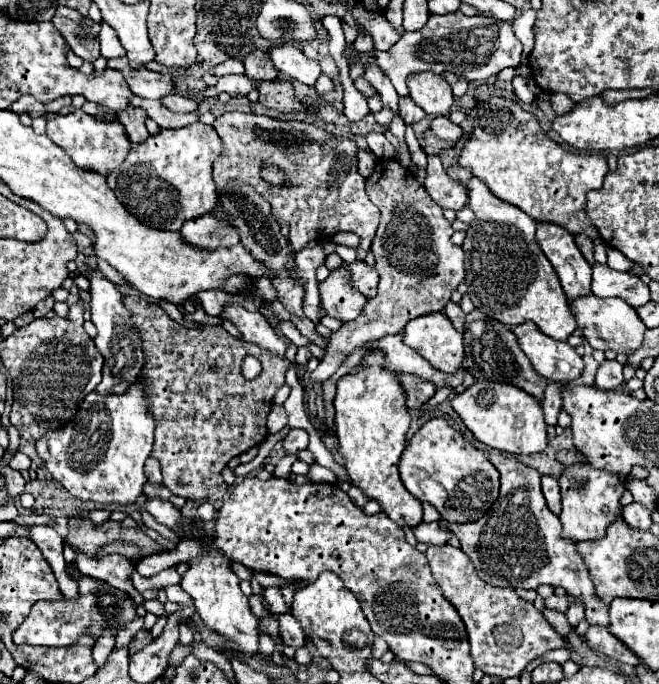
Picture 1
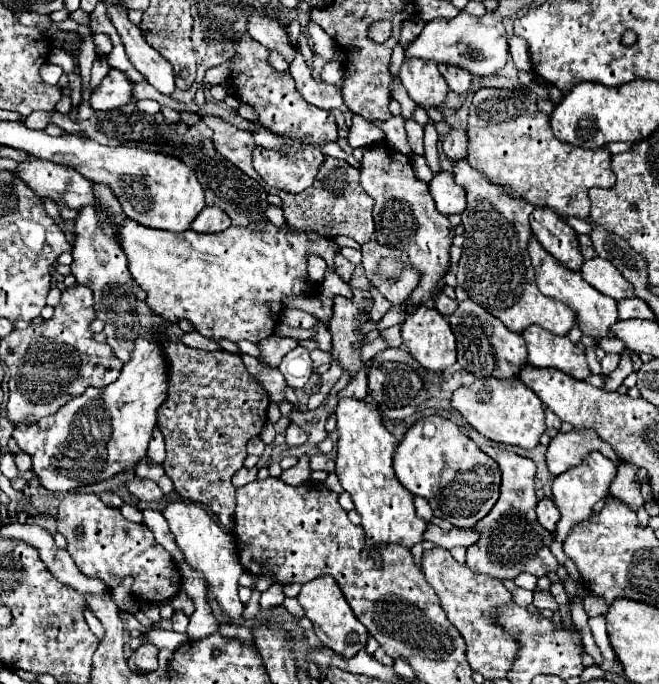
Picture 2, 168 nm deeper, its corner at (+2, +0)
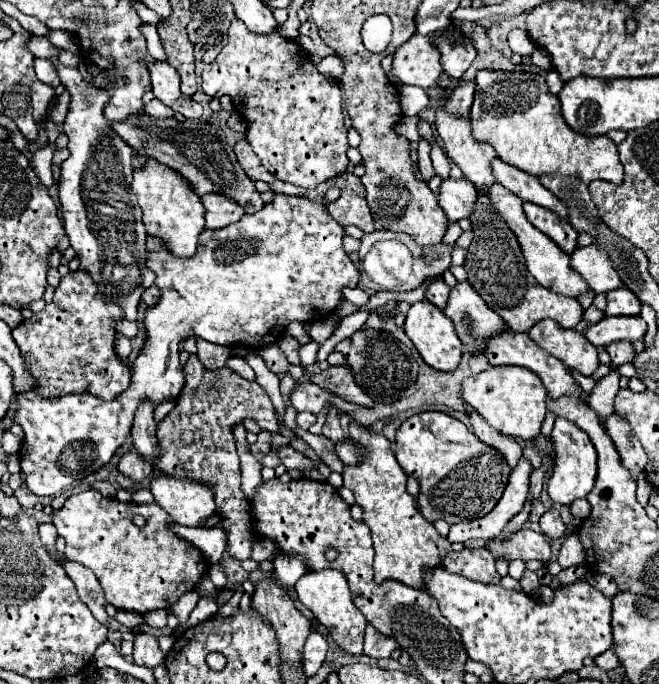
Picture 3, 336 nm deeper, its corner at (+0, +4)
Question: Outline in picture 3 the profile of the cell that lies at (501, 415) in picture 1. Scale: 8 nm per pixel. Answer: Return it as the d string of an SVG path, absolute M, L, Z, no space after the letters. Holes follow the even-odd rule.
M489 367L463 381L461 397L471 405L489 425L503 435L531 441L539 435L541 423L547 413L547 389L541 379L525 367Z

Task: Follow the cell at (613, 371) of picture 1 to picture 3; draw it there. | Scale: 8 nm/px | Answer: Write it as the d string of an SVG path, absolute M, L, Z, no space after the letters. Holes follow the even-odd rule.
M627 339L613 341L611 345L607 345L607 353L611 355L611 369L615 369L617 365L623 365L623 363L629 363L635 357L633 345Z

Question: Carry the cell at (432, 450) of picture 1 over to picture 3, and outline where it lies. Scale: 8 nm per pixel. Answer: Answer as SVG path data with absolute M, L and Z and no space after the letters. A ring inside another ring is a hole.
M435 411L413 415L401 423L395 435L395 457L403 467L403 471L411 473L419 481L417 509L429 523L435 523L437 519L445 519L449 525L455 525L467 519L479 519L487 515L499 503L511 473L509 463L497 449L479 441L461 421Z

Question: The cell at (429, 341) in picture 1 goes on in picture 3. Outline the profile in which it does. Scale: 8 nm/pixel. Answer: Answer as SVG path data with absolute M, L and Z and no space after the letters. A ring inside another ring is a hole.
M427 299L411 305L411 309L407 311L407 319L405 319L403 329L427 365L431 365L439 371L451 371L459 365L461 341L459 341L459 337L455 337L455 329L451 325L451 319L447 319L445 313L439 307L435 307L433 303L429 303Z

